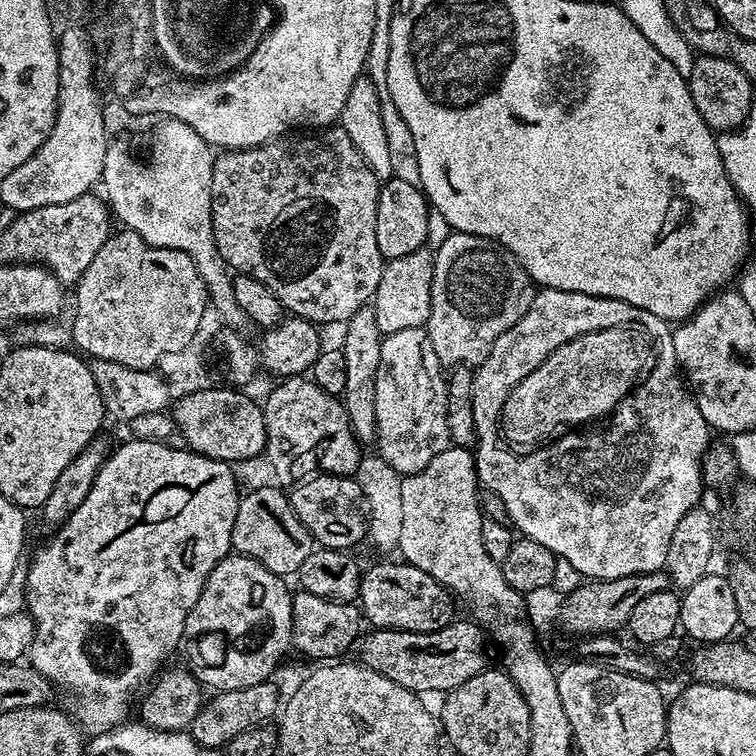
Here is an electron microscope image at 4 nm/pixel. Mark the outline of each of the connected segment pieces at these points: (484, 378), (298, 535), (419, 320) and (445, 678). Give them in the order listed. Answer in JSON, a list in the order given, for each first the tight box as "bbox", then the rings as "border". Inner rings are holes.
[{"bbox":[472,288,616,404],"border":[[[540,288],[533,295],[526,314],[522,314],[522,318],[518,318],[518,322],[514,322],[514,326],[510,326],[510,330],[506,330],[506,334],[502,334],[498,342],[494,342],[490,354],[475,369],[472,392],[484,392],[484,388],[496,386],[498,400],[504,404],[510,390],[514,390],[514,386],[518,386],[518,382],[522,382],[526,374],[534,374],[534,370],[538,370],[538,366],[542,366],[542,362],[546,362],[546,358],[554,350],[578,338],[582,332],[616,328],[616,322],[602,322],[604,316],[600,316],[602,302],[614,301],[614,298],[602,298],[581,292]]]},{"bbox":[232,488,314,578],"border":[[[256,488],[241,495],[238,514],[234,518],[232,548],[241,556],[254,558],[276,576],[288,578],[291,572],[292,575],[299,573],[302,562],[310,558],[314,541],[306,526],[302,526],[298,514],[294,514],[291,499],[276,488]]]},{"bbox":[371,246,435,336],"border":[[[425,246],[414,250],[414,254],[402,254],[402,258],[394,258],[385,263],[382,282],[378,282],[378,290],[371,305],[374,318],[378,318],[378,330],[381,334],[389,336],[398,330],[414,330],[427,325],[435,261],[433,249]]]},{"bbox":[353,619,489,696],"border":[[[453,619],[438,631],[412,632],[371,629],[361,633],[353,644],[355,659],[365,668],[382,674],[419,696],[426,692],[447,694],[489,667],[488,640],[475,619]]]}]

